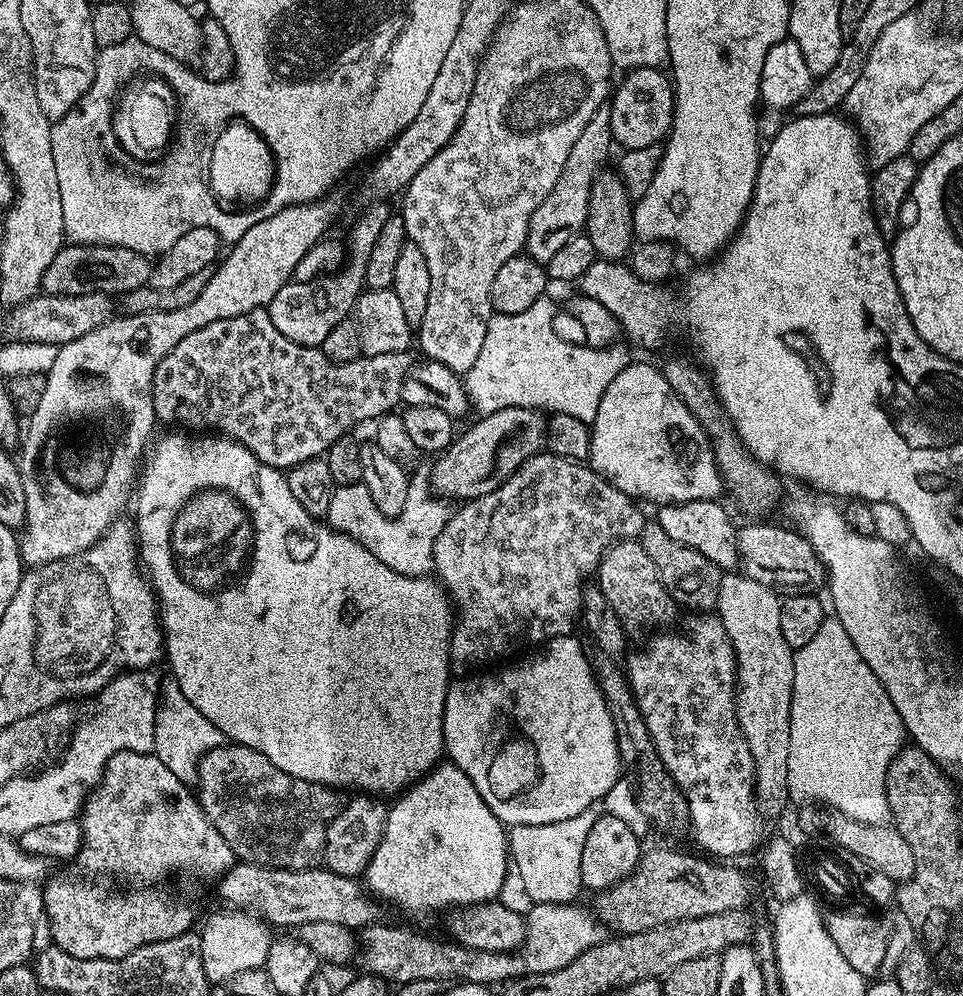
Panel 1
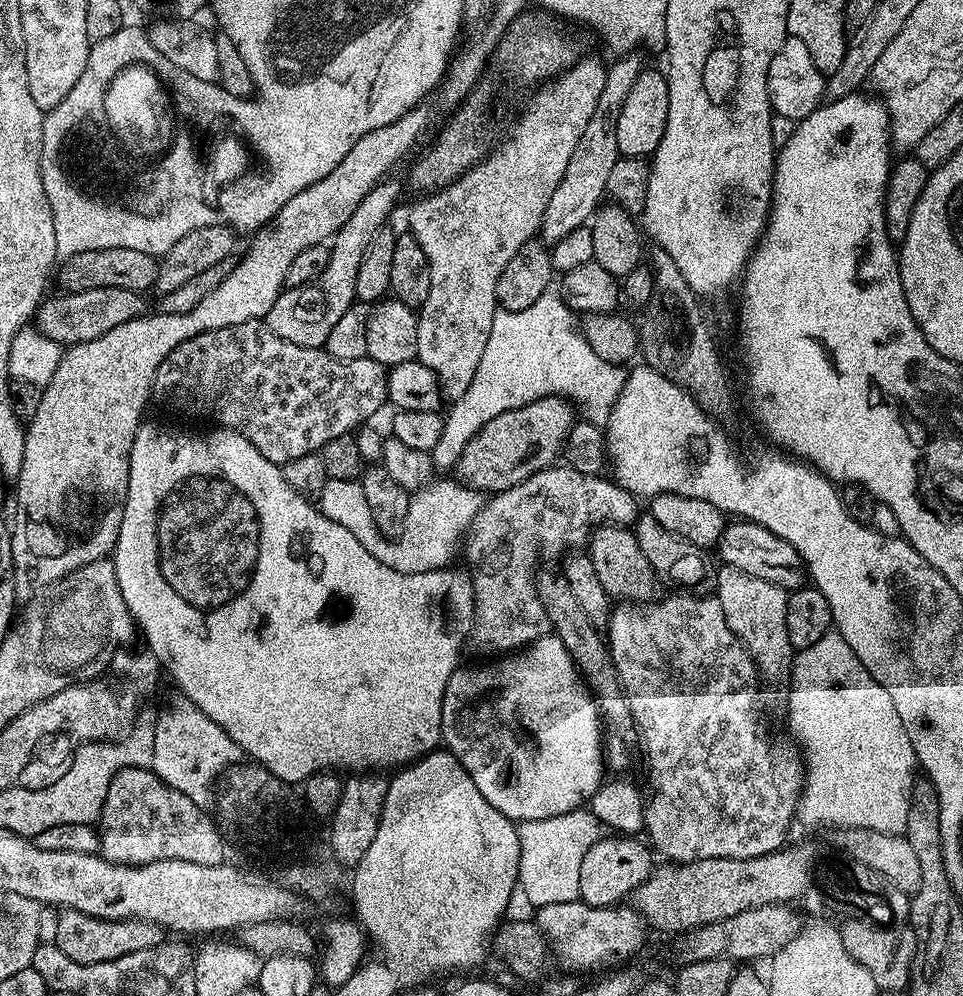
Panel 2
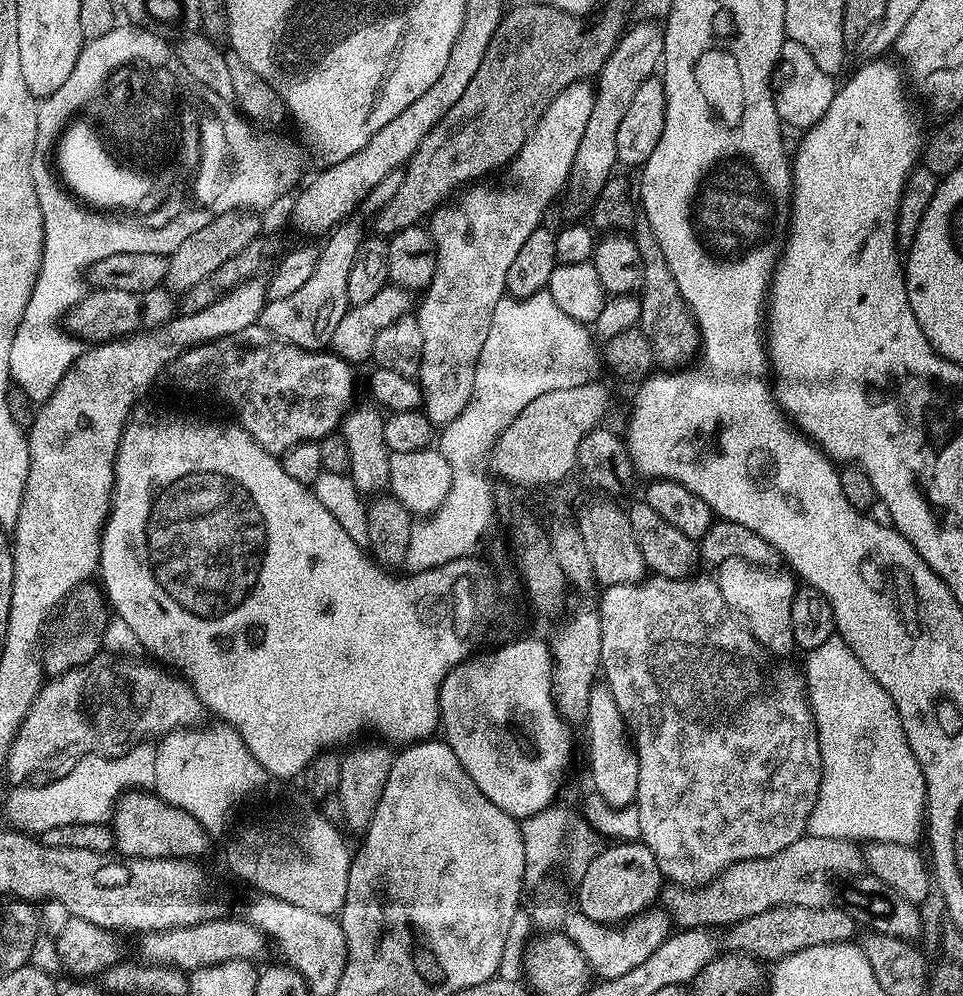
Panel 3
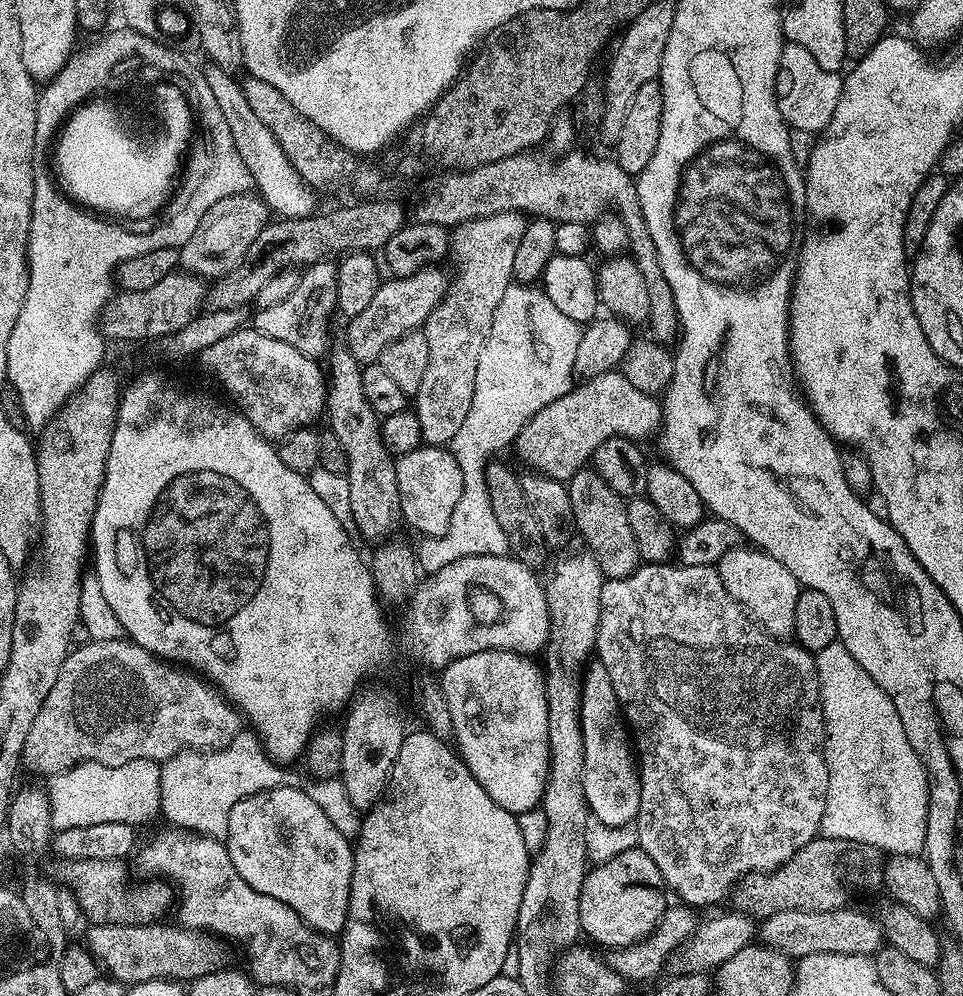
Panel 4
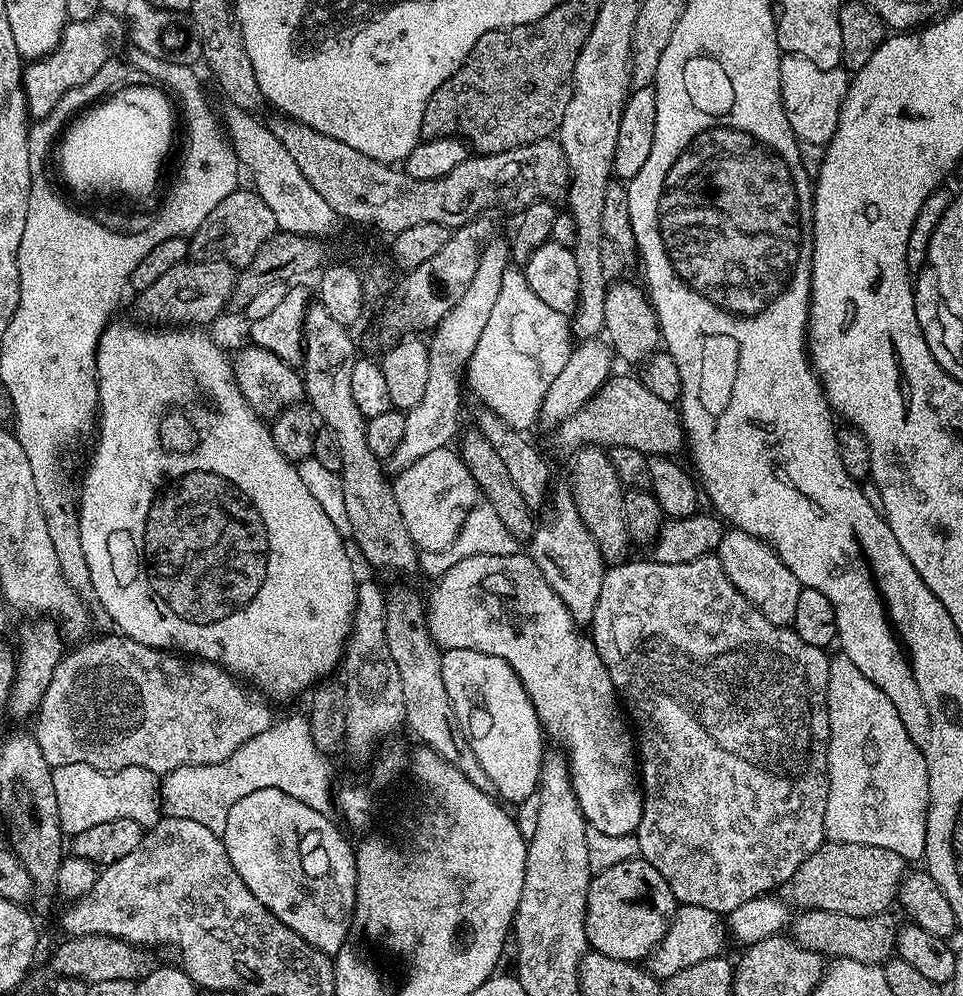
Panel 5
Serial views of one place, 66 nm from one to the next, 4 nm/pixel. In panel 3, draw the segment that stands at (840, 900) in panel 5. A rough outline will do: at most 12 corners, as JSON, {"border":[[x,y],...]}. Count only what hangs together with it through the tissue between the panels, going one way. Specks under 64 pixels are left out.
{"border":[[805,834],[698,888],[665,887],[680,930],[823,908],[865,868],[857,841]]}

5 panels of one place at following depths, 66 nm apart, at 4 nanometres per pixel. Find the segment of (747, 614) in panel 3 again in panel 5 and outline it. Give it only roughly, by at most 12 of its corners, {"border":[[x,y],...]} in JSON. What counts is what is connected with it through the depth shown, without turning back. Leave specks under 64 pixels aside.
{"border":[[725,531],[714,555],[770,622],[791,625],[802,586],[768,541]]}

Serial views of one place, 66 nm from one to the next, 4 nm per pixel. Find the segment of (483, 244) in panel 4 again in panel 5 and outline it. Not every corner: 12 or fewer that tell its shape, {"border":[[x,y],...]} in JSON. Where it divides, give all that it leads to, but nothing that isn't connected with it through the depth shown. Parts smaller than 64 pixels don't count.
{"border":[[507,243],[431,333],[422,402],[386,461],[398,474],[462,428],[466,369],[498,300]]}

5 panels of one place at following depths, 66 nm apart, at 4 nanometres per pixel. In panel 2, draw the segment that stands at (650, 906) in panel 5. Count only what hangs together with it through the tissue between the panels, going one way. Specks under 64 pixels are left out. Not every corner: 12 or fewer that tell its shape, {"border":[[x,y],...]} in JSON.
{"border":[[604,834],[582,858],[580,899],[627,901],[654,852],[632,834]]}

